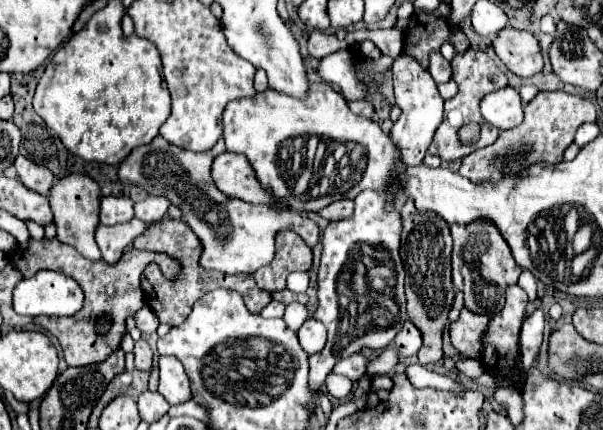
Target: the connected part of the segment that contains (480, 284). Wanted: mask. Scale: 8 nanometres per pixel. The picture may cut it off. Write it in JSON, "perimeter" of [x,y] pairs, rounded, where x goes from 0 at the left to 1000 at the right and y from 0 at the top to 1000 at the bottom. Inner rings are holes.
{"perimeter":[[[786,514],[773,528],[750,523],[746,537],[753,551],[750,653],[753,653],[753,667],[769,681],[773,714],[799,733],[833,723],[839,667],[852,663],[866,635],[862,616],[856,616],[842,579],[842,565],[833,556],[826,533],[809,514]]]}

